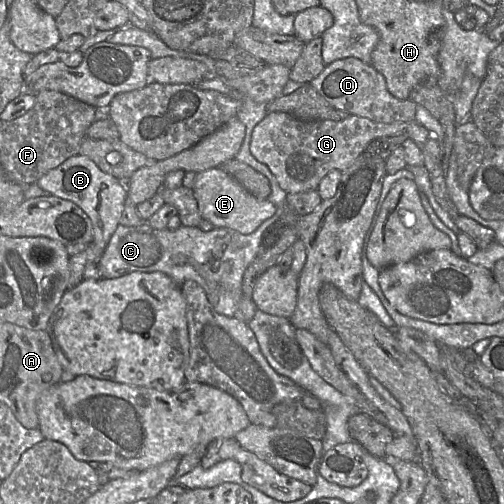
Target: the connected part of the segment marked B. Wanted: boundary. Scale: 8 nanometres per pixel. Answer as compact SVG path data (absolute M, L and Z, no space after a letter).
M77 154L47 172L36 183L50 196L57 196L78 205L91 220L94 232L93 243L102 248L107 246L120 224L128 193L125 182L103 172L87 156Z

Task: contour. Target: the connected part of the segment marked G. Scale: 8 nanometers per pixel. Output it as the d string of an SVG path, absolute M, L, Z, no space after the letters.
M268 112L252 131L250 151L256 160L267 165L282 190L300 193L317 190L330 171L348 169L371 141L395 134L405 134L418 145L424 145L431 137L416 121L384 124L355 115L342 121L305 121L286 112Z

